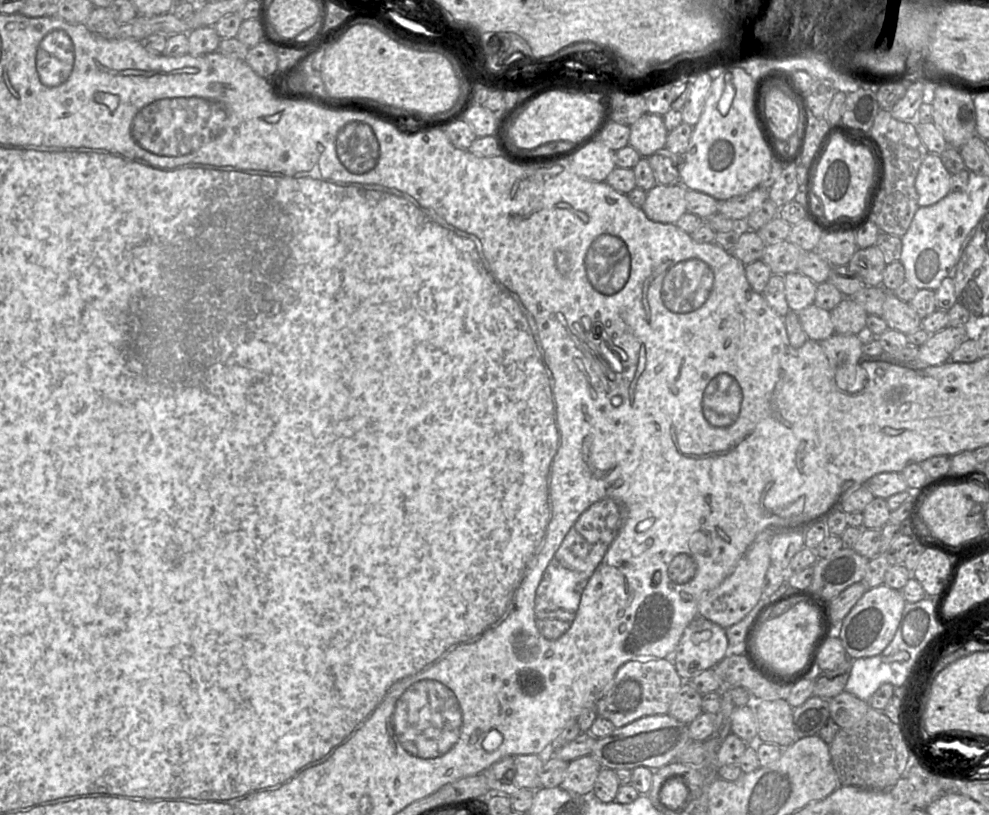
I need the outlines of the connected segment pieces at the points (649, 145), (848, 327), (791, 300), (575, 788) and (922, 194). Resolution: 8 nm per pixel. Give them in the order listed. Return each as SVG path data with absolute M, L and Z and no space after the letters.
M647 112L630 126L628 144L642 157L649 157L665 147L667 134L663 116Z
M852 298L843 300L831 311L831 320L837 334L858 334L866 327L868 313Z
M800 272L786 274L785 296L789 308L793 312L799 312L814 304L817 285Z
M591 755L572 760L568 763L559 787L580 796L589 796L601 769L600 764Z
M928 153L920 165L915 180L918 205L931 206L947 196L950 193L951 176L944 167L940 155Z

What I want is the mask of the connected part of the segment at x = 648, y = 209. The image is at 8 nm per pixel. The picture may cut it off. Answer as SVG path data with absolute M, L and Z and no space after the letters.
M656 184L646 193L642 210L646 216L658 223L676 223L687 212L686 188L681 184Z

